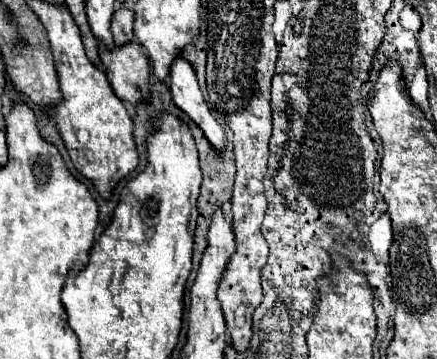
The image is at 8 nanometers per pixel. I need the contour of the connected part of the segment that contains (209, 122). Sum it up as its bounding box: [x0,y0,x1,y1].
[167,55,225,151]

